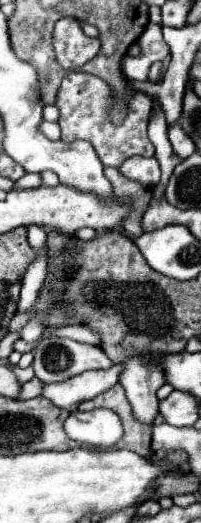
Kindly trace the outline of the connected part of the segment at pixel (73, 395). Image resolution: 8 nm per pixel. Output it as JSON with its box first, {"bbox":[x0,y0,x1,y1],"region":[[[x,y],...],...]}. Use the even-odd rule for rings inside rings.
{"bbox":[42,364,124,412],"region":[[[112,364],[108,370],[88,370],[86,374],[72,376],[64,382],[50,382],[44,384],[42,396],[48,398],[58,408],[74,412],[80,402],[92,400],[98,394],[110,390],[118,382],[122,370],[124,370],[122,364]]]}

